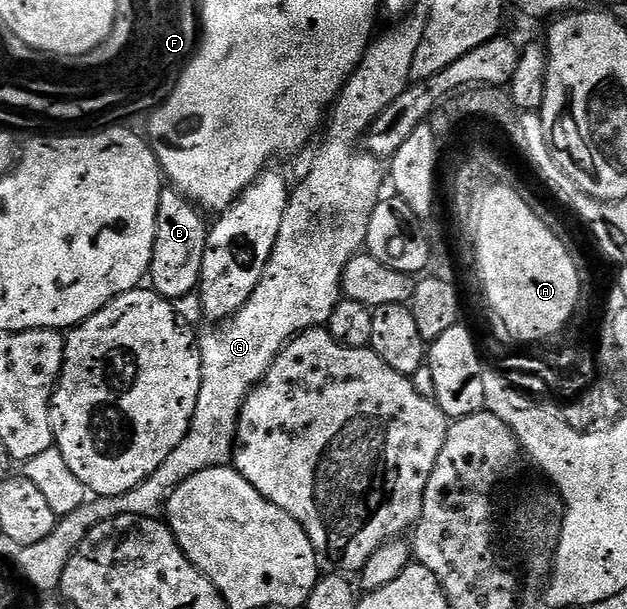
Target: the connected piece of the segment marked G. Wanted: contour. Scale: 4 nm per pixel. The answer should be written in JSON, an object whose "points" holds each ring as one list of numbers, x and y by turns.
{"points":[[403,17,398,20,399,23,396,25,392,31,387,31,383,36,380,34,378,38,372,42,371,46,368,47,367,51,363,54,363,59,357,65,357,69,353,74,347,79,347,84,343,86,343,91,340,93,339,98,335,100,333,106,329,111,329,123,331,119,331,128,328,129,327,135,328,139,324,141,323,148,319,151,319,156,317,156,316,151,313,149,314,146,308,145,302,150,295,153,292,158,293,165,291,167,293,173,291,172,292,178,294,177,300,181,299,184,294,184,293,190,290,192,289,198,287,200,287,208,285,209,285,221,281,221,281,233,277,233,277,245,273,245,273,253,269,257,269,261,265,265,265,273,261,277,261,281,257,285,257,289,253,289,253,293,249,297,249,301,245,301,245,305,238,311,237,314,230,316,226,321,220,322,212,331,207,331,198,336,199,341,199,352,201,353,201,393,197,393,197,409,193,409,193,421,189,425,189,433,185,433,185,438,181,441,181,445,177,445,177,449,173,449,173,453,169,453,169,457,165,457,165,461,161,461,161,465,151,476,145,481,141,481,141,485,137,485,133,489,129,489,129,493,124,495,118,495,117,497,105,497,104,499,95,497,90,501,92,503,83,503,86,499,89,499,89,492,85,485,81,485,81,480,72,473,69,469,69,464,65,461,65,457,61,457,61,453,57,448,51,446,49,449,45,449,45,453,37,453,37,457,26,460,22,464,23,469,21,469,21,475,27,478,29,481,33,481,39,492,42,492,42,496,46,498,46,502,53,509,53,513,58,517,62,517,58,520,56,527,43,541,38,541,35,545,29,545,28,547,18,548,17,554,19,554,19,571,21,574,27,578,27,583,31,587,36,587,39,591,53,591,53,593,59,591,59,582,61,577,65,573,65,565,69,565,69,561,73,556,79,551,79,546,81,541,85,541,85,537,97,526,99,523,104,523,109,521,113,517,118,515,136,515,137,517,149,517,150,519,162,516,164,514,167,499,169,496,178,489,183,482,189,477,193,477,197,473,201,473,205,469,213,469,214,467,225,467,232,462,235,453,235,434,237,433,237,421,239,420,239,414,243,408,243,403,247,400,247,395,250,391,254,390,258,386,259,382,265,377,267,370,273,361,277,357,277,353,281,353,281,349,285,346,288,341,295,335,298,335,301,331,308,331,311,327,321,327,326,325,329,321,329,317,333,313,333,309,339,303,341,298,341,288,343,285,343,267,349,263,351,258,357,254,360,254,364,250,367,241,367,230,369,229,369,217,373,213,373,209,378,205,381,196,384,194,383,183,385,187,385,167,384,164,376,157,376,155,371,154,370,151,364,149,362,146,359,147,355,142,362,140,367,134,367,130,373,125,373,121,377,121,379,114,384,111,389,105,393,105,393,101,397,101,397,97,401,97,401,93,405,93,405,89,410,87,413,80,411,78,411,70,413,69,413,57,417,54,417,45,421,45,421,37,423,36,423,24,424,20,411,19,412,17]]}

